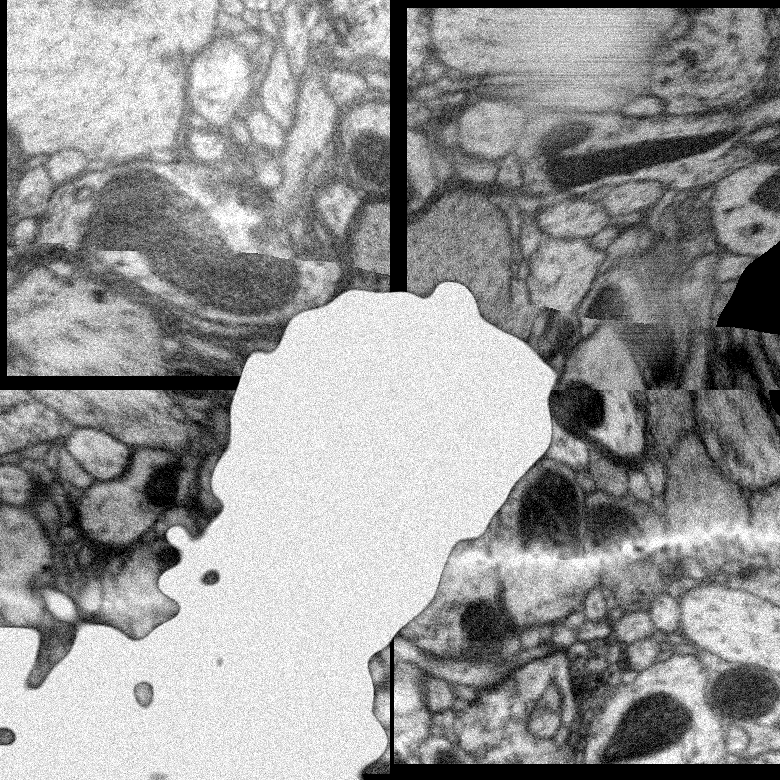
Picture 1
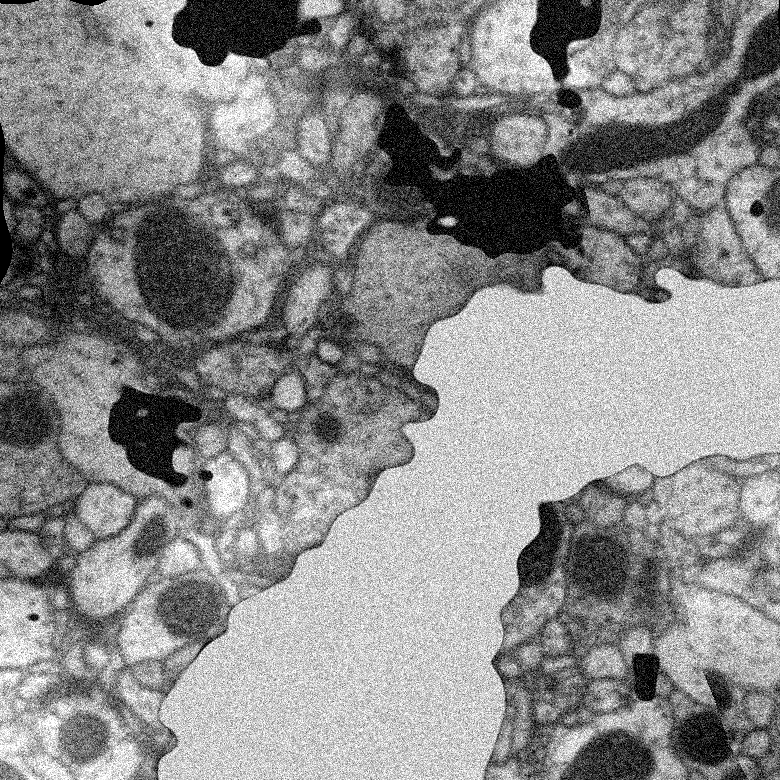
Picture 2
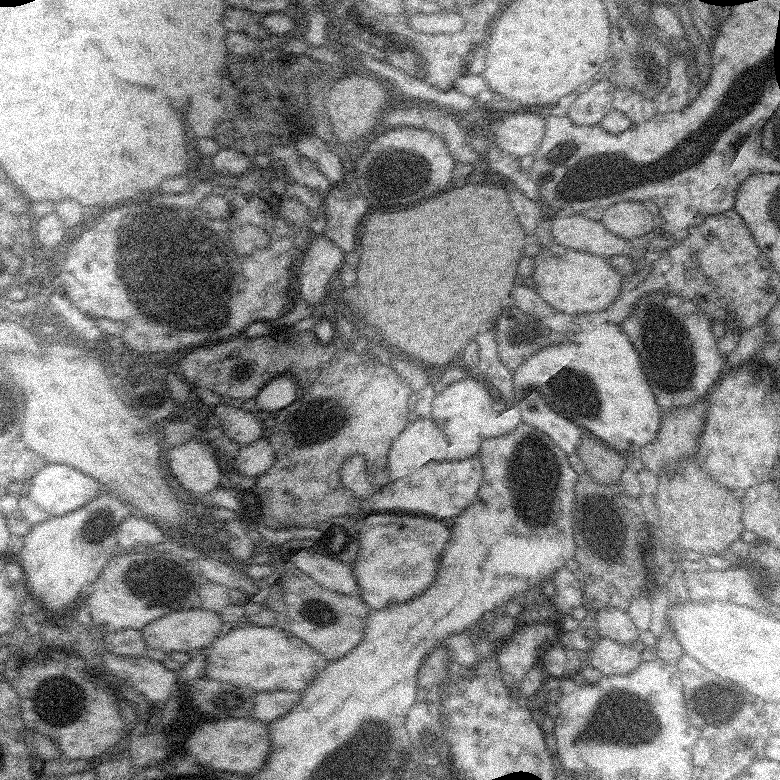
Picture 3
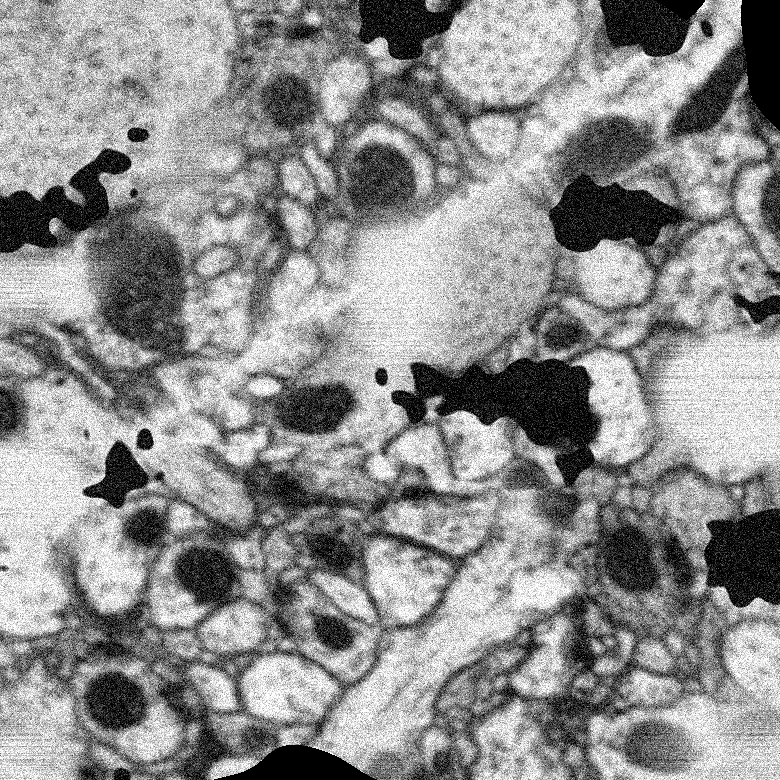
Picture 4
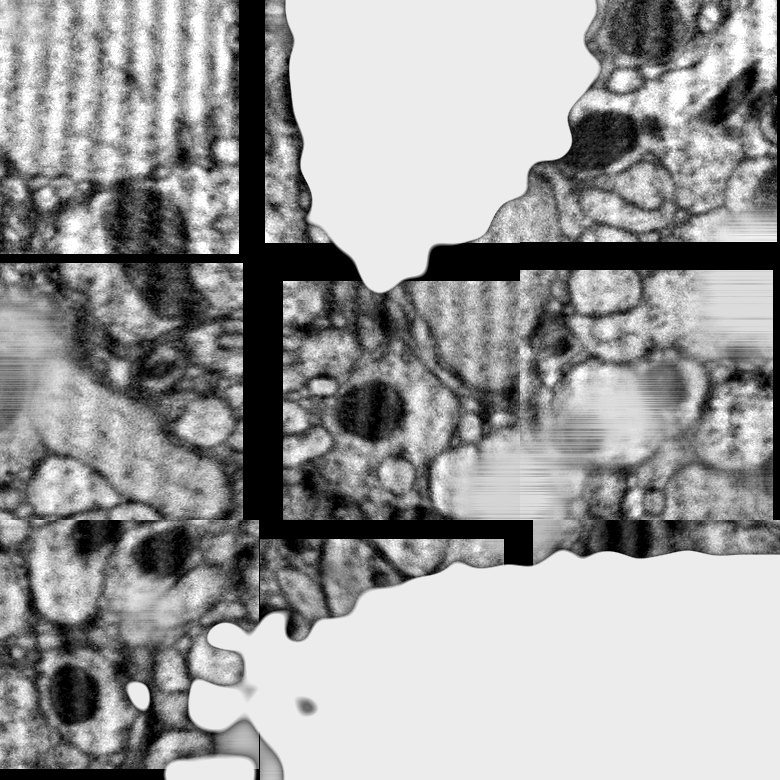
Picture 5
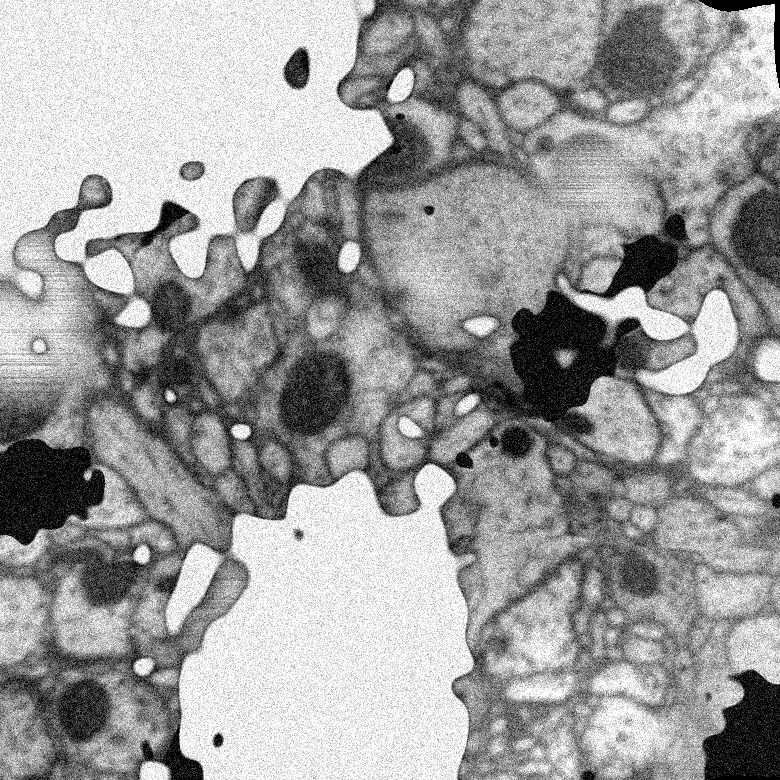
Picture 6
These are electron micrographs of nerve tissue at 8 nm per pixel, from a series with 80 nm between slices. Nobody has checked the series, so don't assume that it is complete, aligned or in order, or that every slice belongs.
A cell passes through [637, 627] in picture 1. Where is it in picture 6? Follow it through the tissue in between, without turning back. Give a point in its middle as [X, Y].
[641, 651]

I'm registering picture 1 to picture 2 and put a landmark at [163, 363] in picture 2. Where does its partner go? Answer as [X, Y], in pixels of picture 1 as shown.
[187, 335]

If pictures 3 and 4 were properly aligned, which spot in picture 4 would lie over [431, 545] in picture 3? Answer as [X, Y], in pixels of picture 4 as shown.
[441, 579]

